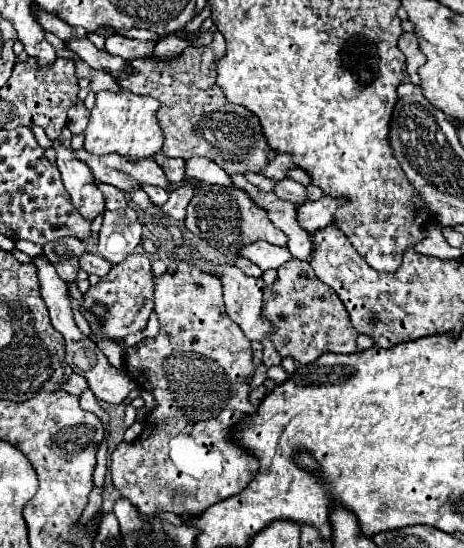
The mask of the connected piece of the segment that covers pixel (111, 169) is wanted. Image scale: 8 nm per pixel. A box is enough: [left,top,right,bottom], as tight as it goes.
[73,150,169,192]

